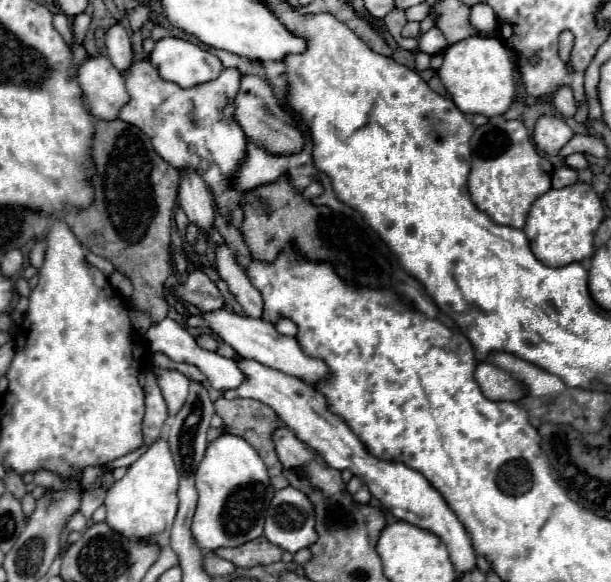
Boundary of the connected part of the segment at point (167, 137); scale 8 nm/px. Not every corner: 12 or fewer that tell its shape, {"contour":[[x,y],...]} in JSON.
{"contour":[[148,60],[124,74],[118,118],[176,170],[220,214],[246,152],[238,70],[184,90]]}

